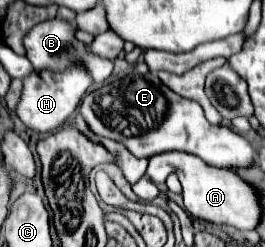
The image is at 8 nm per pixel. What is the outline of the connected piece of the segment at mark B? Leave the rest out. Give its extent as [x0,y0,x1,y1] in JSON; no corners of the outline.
[23,19,113,85]

